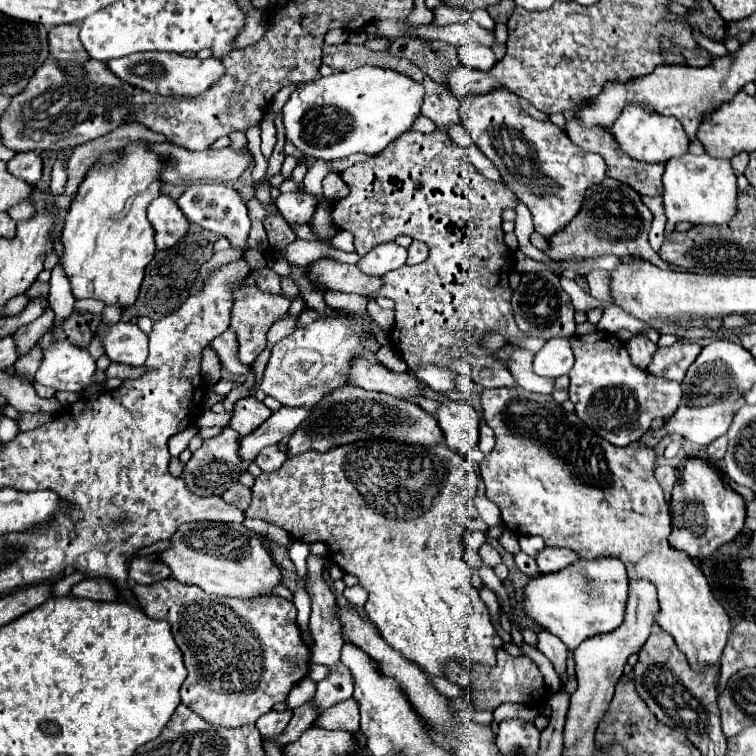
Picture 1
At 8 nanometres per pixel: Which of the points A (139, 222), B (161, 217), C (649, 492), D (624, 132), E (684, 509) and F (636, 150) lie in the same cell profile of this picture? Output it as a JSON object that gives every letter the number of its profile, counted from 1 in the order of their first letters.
{"A":1,"B":2,"C":3,"D":4,"E":5,"F":4}

